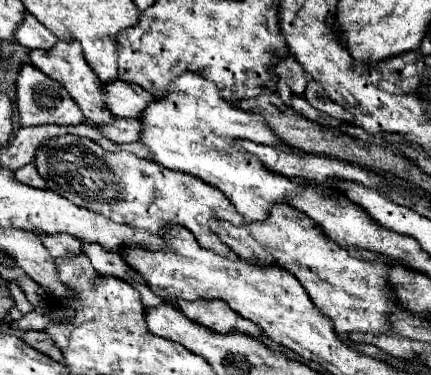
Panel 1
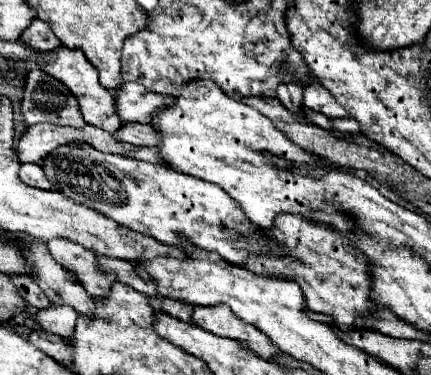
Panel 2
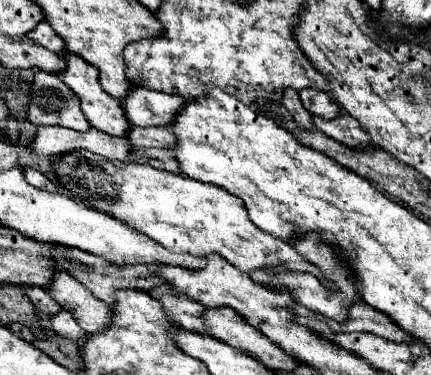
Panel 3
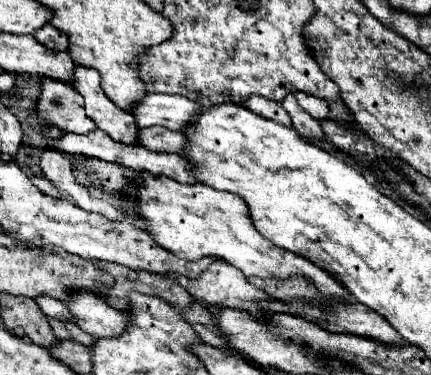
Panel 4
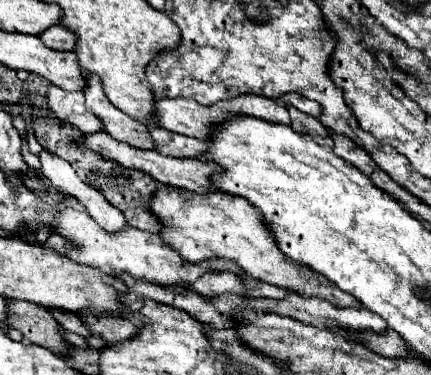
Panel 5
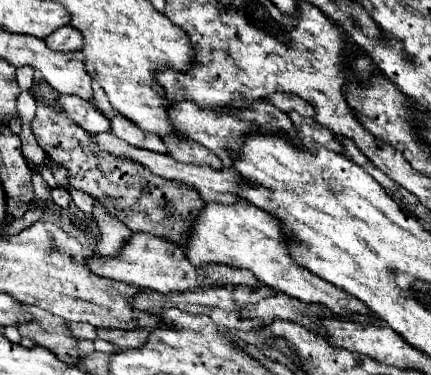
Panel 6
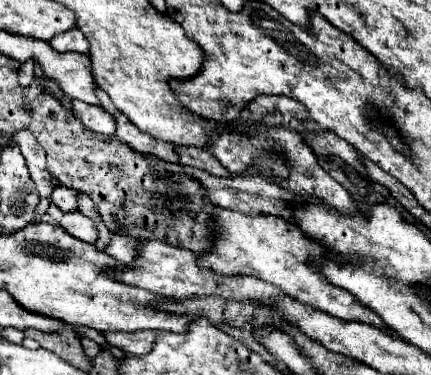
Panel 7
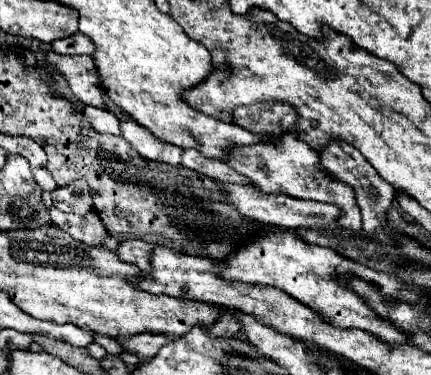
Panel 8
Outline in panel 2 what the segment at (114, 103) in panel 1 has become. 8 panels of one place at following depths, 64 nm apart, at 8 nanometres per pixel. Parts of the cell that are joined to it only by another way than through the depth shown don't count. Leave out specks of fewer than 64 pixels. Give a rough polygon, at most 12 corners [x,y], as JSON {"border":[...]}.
{"border":[[126,82],[116,92],[122,122],[150,124],[172,96]]}

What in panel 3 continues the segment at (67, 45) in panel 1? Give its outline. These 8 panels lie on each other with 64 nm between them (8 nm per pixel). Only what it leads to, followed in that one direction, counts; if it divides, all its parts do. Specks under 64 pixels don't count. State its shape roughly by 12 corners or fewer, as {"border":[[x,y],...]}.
{"border":[[62,50],[56,72],[82,102],[90,126],[124,136],[120,102],[102,90],[98,70]]}

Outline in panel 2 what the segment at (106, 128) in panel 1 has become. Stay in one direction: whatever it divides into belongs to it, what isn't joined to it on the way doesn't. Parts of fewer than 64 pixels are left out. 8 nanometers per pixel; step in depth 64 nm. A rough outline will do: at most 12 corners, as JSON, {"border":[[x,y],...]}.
{"border":[[122,124],[112,136],[136,146],[156,146],[148,124]]}

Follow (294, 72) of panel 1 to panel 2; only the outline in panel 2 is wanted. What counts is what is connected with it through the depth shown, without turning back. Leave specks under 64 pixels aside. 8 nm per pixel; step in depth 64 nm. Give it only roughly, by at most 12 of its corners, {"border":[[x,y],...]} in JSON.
{"border":[[302,82],[278,86],[278,100],[302,114]]}

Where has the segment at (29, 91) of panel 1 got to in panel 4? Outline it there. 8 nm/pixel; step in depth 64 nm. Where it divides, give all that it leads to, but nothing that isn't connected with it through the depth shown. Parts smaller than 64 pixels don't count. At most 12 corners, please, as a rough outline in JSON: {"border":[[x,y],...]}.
{"border":[[42,78],[40,122],[84,134],[96,126],[82,96],[54,78]]}

